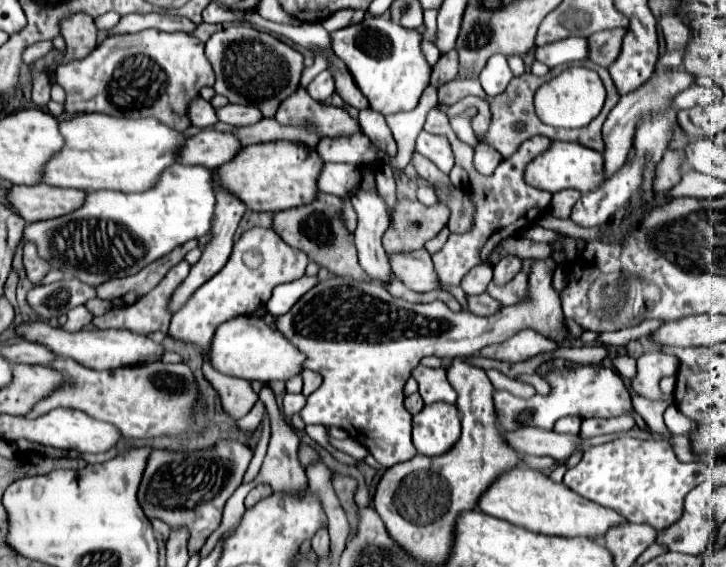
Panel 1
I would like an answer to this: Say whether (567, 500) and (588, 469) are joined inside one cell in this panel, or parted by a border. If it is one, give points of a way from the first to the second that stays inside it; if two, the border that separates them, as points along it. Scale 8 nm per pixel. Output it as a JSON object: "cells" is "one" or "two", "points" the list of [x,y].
{"cells":"two","points":[[562,482],[585,499],[599,503],[603,507],[614,509],[619,515],[627,519],[628,522]]}

